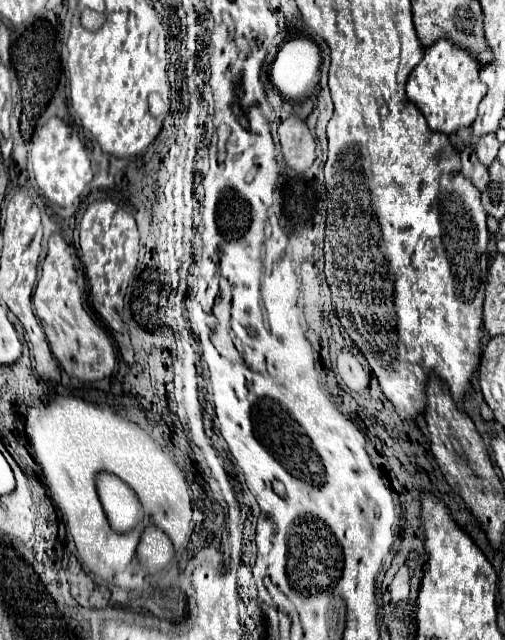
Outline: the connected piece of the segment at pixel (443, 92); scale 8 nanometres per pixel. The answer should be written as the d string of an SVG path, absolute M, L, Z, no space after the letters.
M437 40L427 48L423 60L413 68L407 80L407 98L421 110L427 126L443 134L453 134L459 128L471 126L485 92L487 88L479 80L479 62L449 40Z

